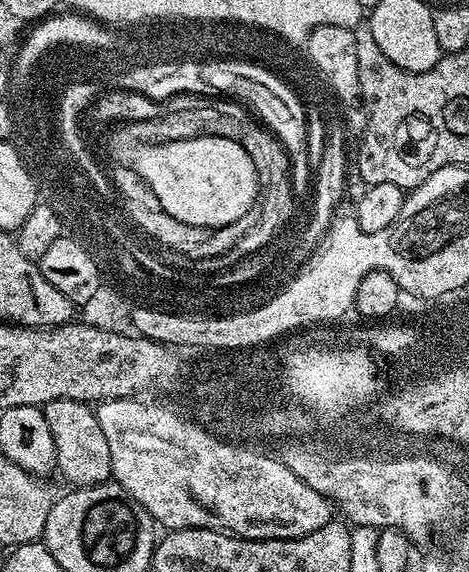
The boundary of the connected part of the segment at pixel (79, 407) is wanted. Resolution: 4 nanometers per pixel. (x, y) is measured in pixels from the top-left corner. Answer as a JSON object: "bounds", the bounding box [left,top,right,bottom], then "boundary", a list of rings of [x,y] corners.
{"bounds":[42,399,112,489],"boundary":[[[57,399],[44,404],[42,412],[48,421],[48,429],[52,429],[52,441],[56,441],[57,474],[62,474],[74,489],[107,482],[111,478],[112,457],[95,408],[79,399]]]}

